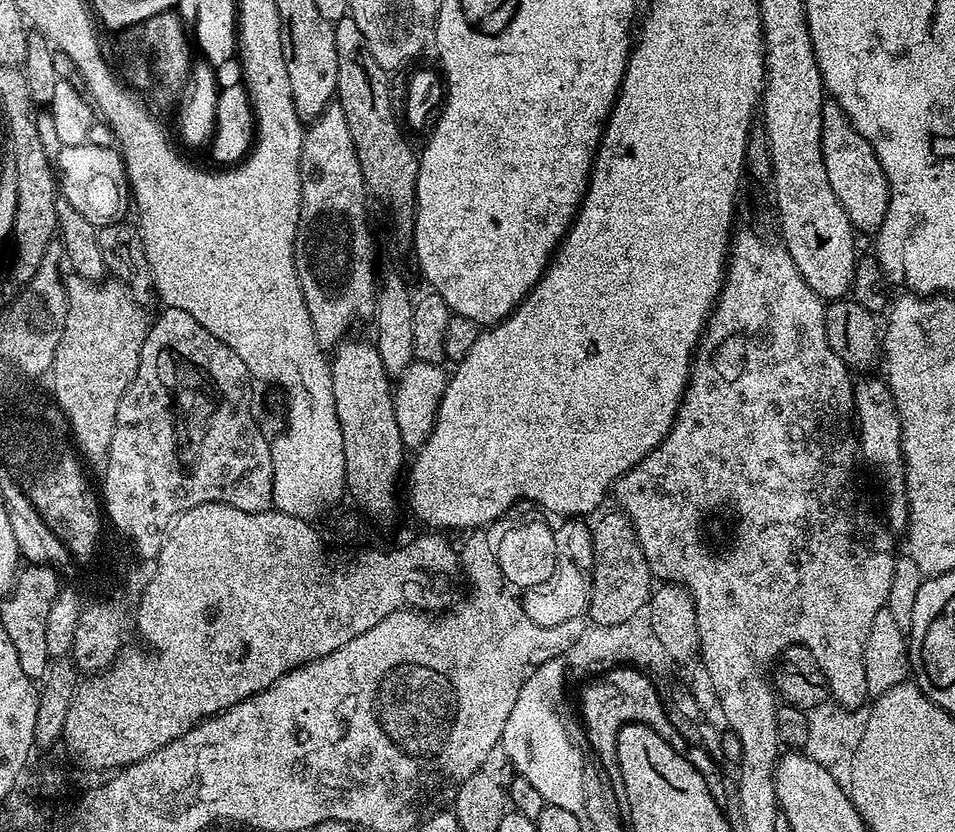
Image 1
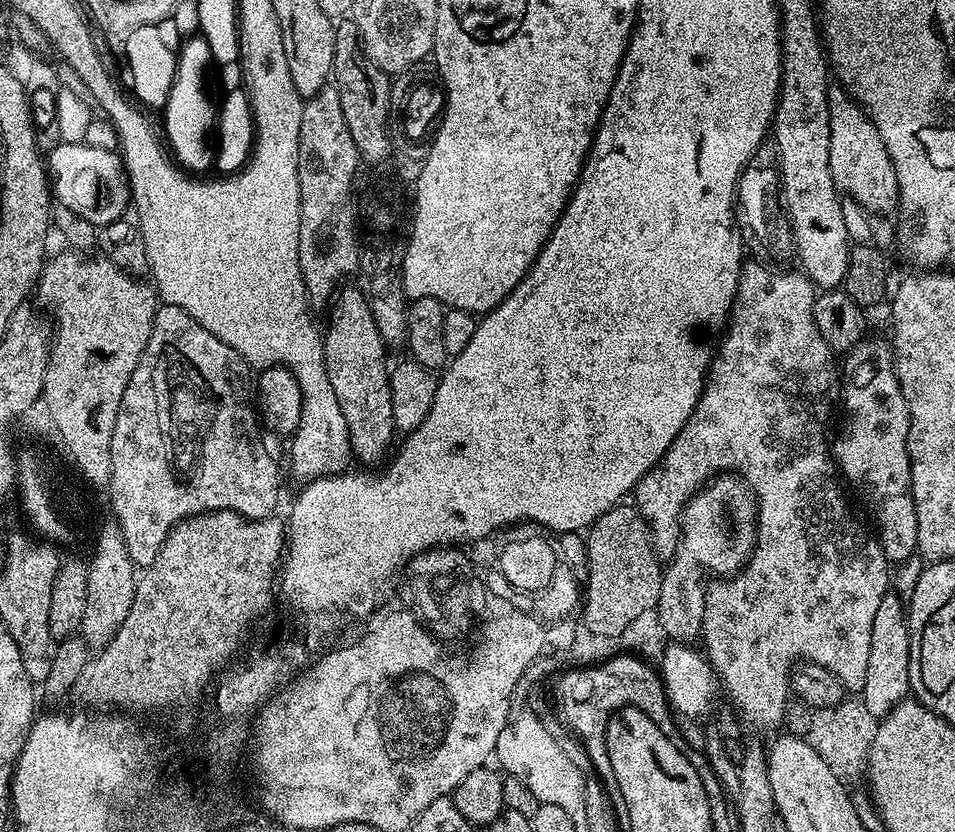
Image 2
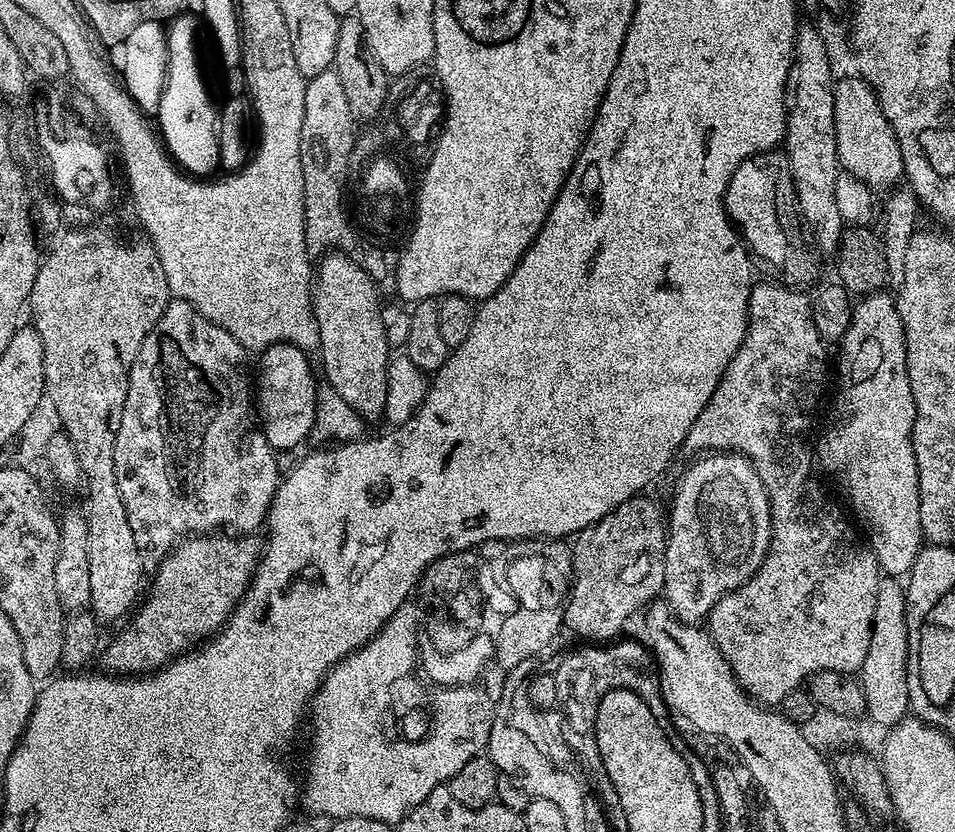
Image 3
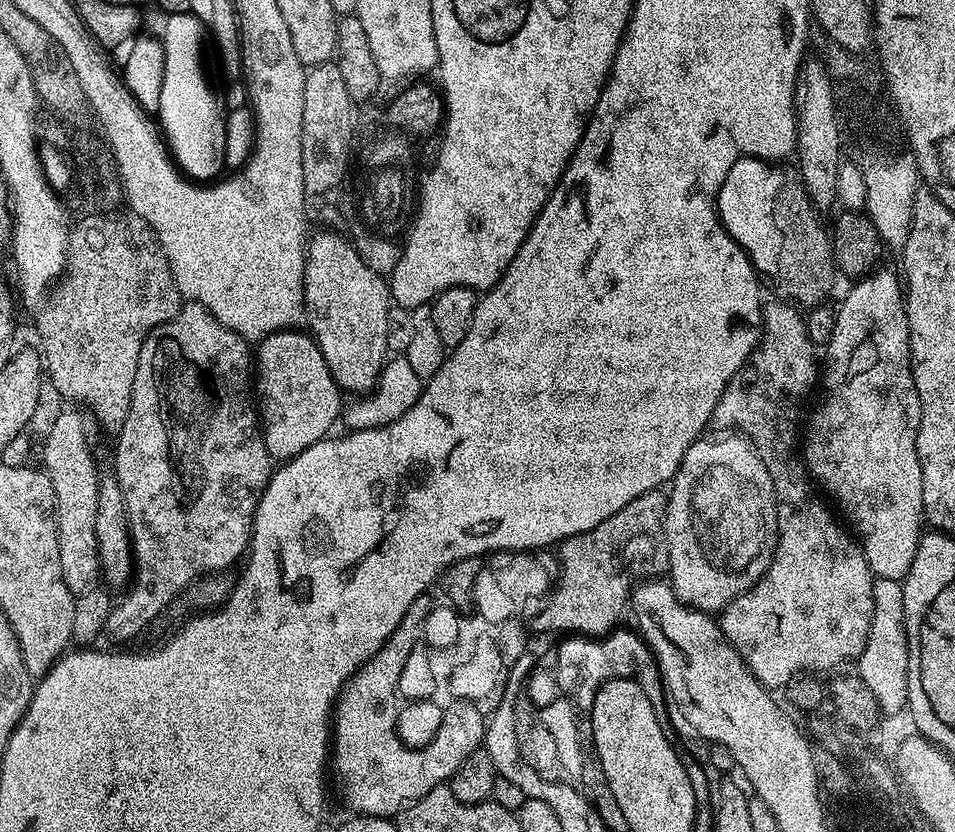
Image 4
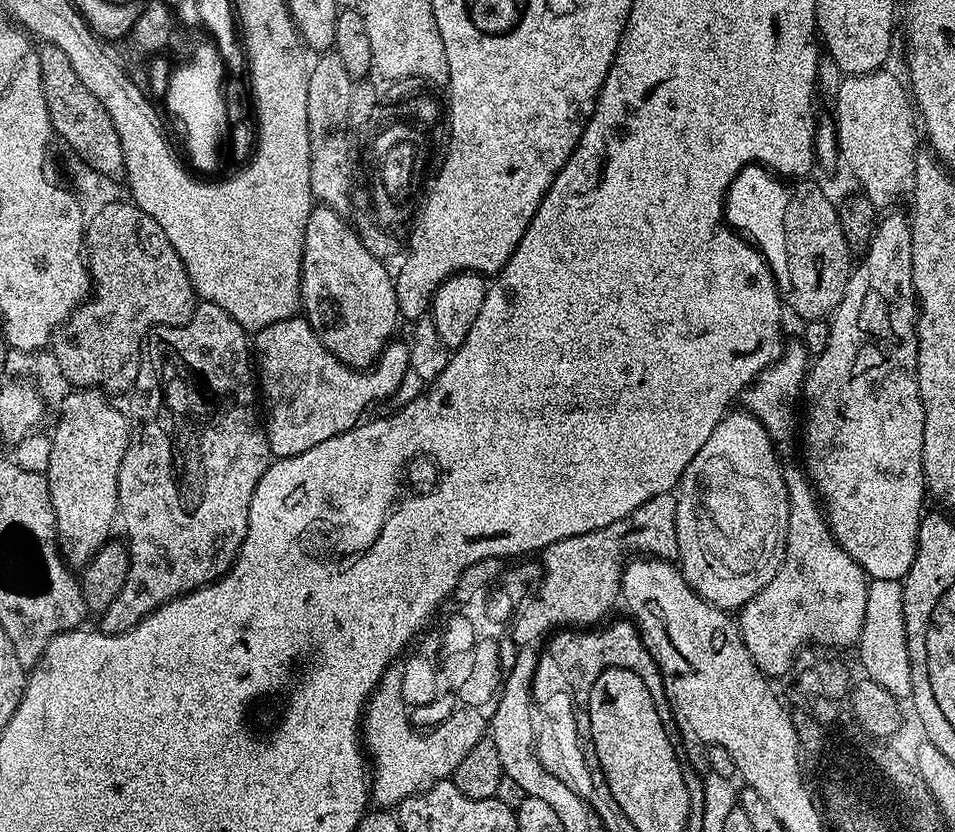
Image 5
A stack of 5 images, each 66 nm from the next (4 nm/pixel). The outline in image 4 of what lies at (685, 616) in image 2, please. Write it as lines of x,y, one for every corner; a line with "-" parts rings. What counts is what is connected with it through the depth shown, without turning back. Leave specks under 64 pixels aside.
720,434
717,440
696,440
670,481
668,509
664,519
668,543
667,579
676,597
699,612
716,614
730,601
748,592
767,572
778,542
776,491
770,470
758,458
754,446
743,434

